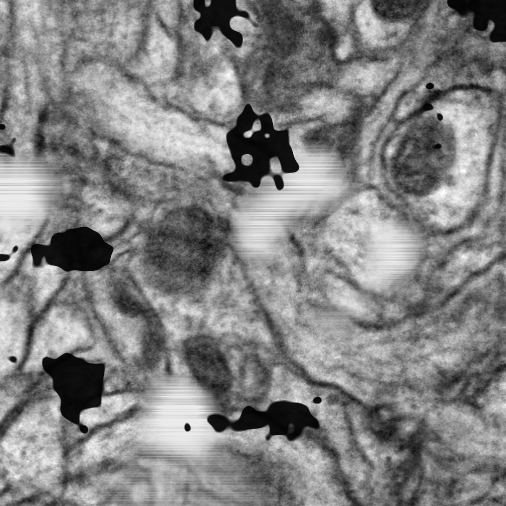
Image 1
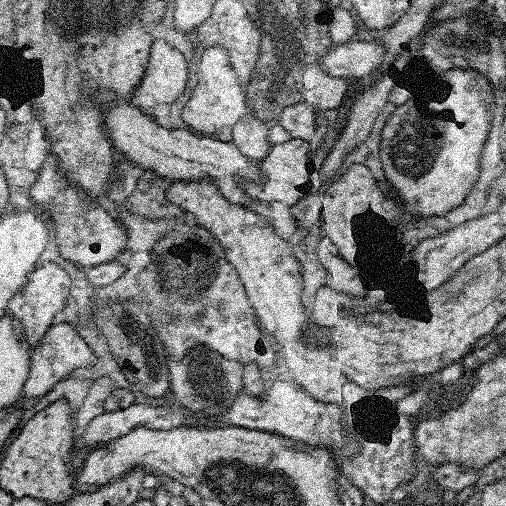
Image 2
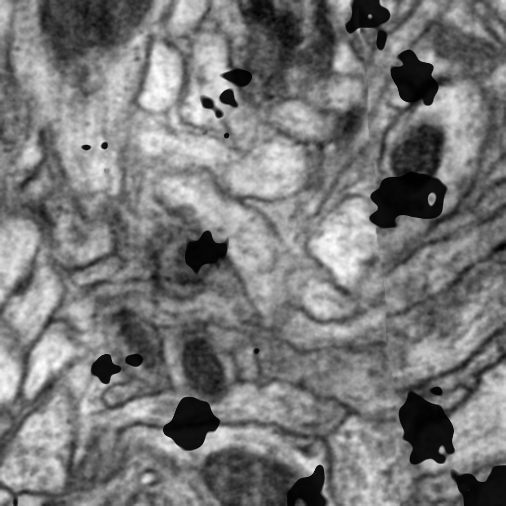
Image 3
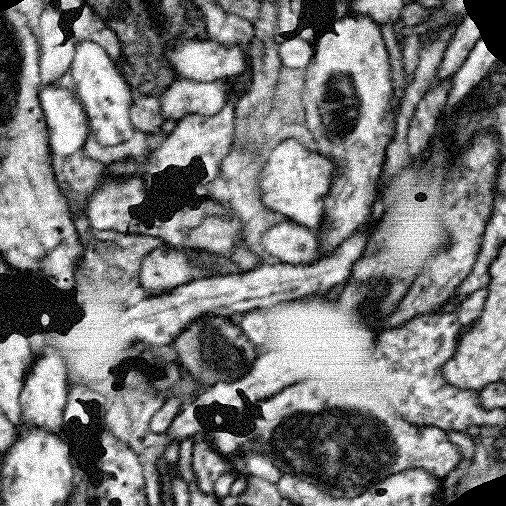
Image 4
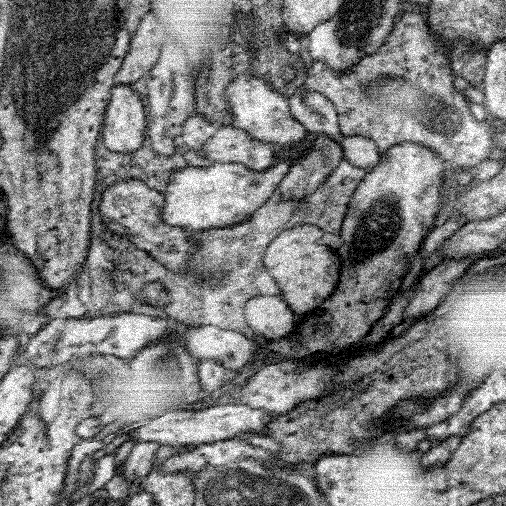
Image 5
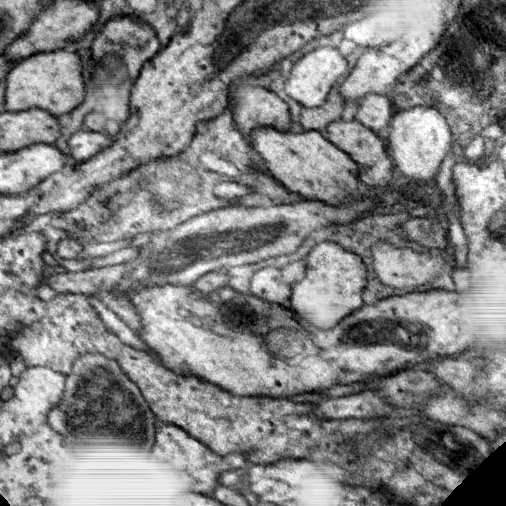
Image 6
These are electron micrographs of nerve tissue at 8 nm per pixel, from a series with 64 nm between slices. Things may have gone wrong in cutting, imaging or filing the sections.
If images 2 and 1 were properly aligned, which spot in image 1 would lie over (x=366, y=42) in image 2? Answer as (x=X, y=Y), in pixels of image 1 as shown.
(x=368, y=60)

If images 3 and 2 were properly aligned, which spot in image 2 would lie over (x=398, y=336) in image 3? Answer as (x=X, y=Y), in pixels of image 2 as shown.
(x=396, y=332)

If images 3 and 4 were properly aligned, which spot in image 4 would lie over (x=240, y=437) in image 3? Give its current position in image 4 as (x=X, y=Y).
(x=289, y=405)

